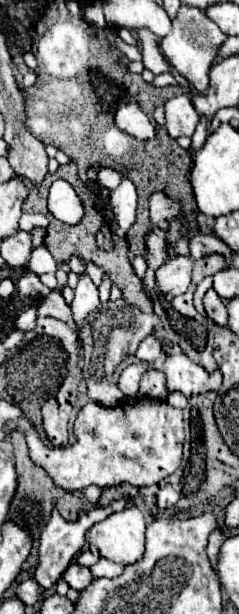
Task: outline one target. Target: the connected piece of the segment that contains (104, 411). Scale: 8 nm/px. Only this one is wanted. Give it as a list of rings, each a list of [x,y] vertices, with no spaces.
[[[139,398],[117,406],[101,406],[87,402],[73,424],[75,444],[67,448],[45,448],[35,432],[25,434],[29,456],[45,468],[53,482],[63,490],[81,490],[89,484],[99,488],[129,482],[137,488],[153,486],[171,476],[181,462],[185,424],[183,410],[169,406],[165,400]]]

